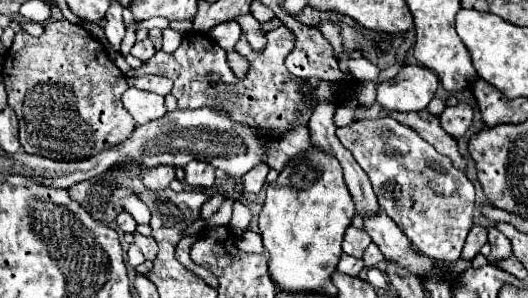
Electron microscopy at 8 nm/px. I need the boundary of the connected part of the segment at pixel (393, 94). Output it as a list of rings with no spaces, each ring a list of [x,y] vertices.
[[[406,64],[394,80],[382,82],[378,86],[378,104],[396,112],[424,110],[434,98],[438,82],[440,80],[432,70],[416,64]]]

